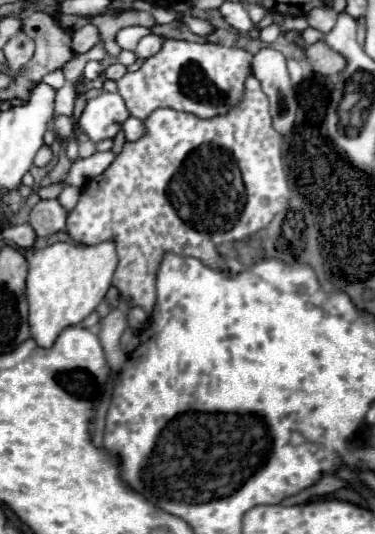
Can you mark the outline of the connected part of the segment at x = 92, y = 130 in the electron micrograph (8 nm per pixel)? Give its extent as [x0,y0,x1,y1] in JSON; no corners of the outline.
[77,91,129,143]

